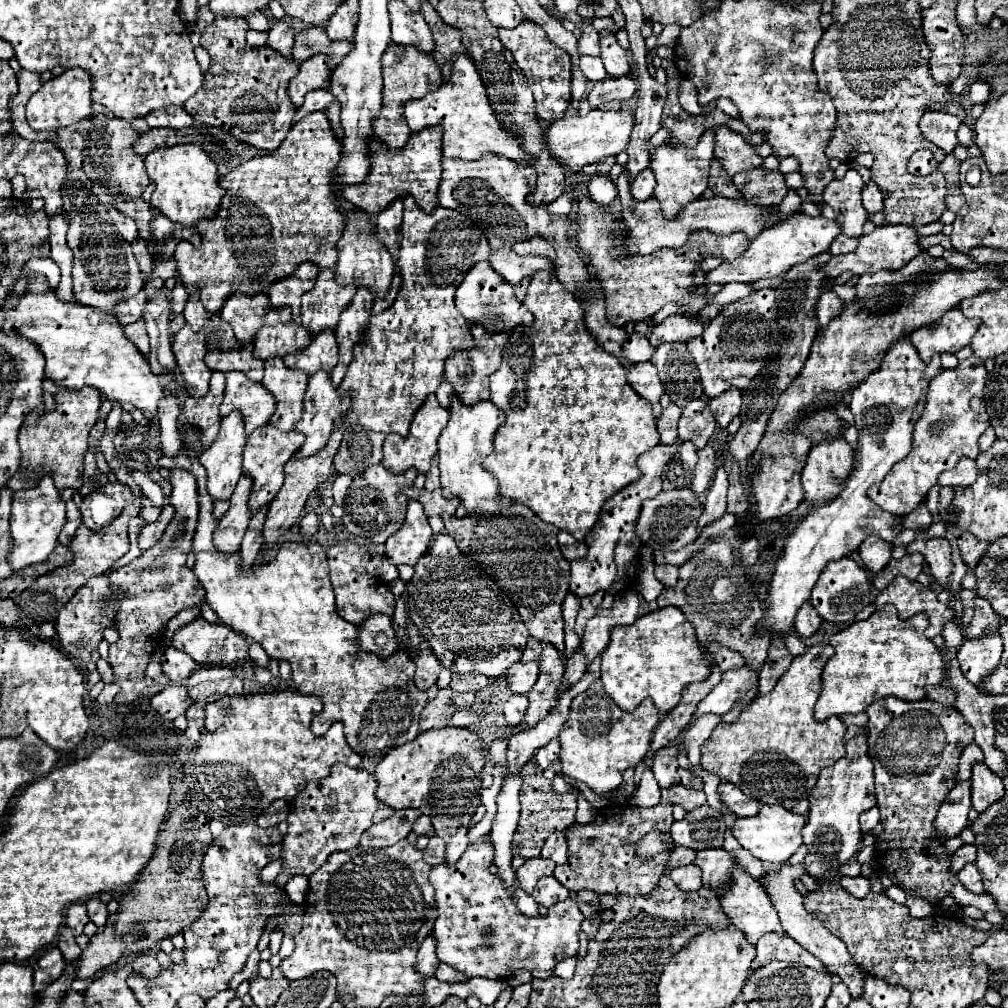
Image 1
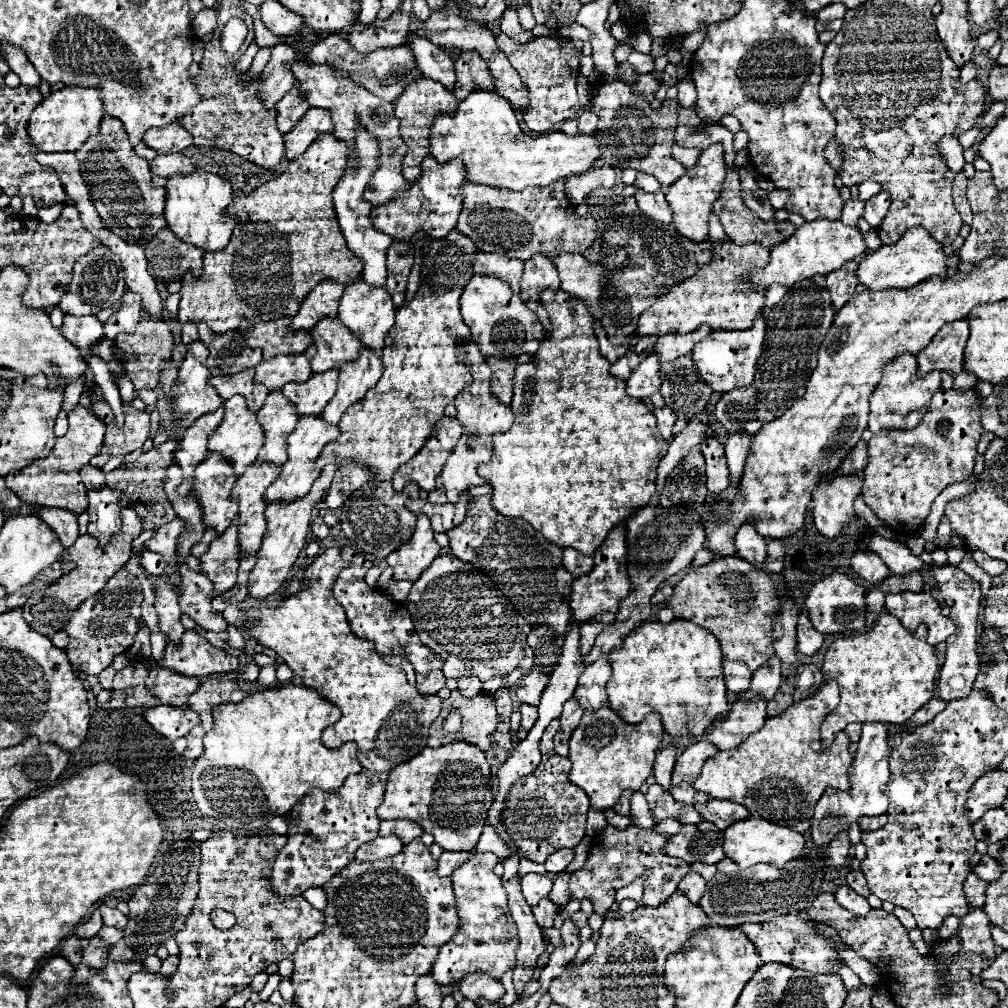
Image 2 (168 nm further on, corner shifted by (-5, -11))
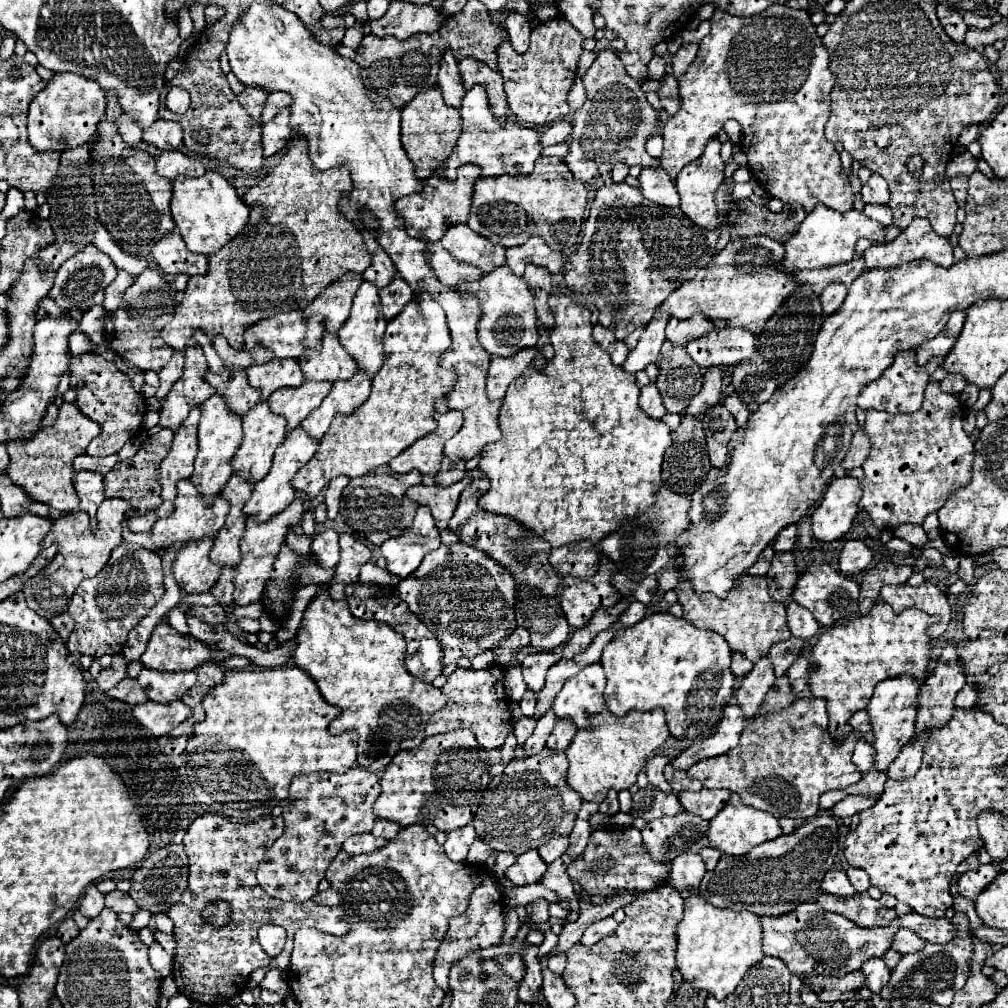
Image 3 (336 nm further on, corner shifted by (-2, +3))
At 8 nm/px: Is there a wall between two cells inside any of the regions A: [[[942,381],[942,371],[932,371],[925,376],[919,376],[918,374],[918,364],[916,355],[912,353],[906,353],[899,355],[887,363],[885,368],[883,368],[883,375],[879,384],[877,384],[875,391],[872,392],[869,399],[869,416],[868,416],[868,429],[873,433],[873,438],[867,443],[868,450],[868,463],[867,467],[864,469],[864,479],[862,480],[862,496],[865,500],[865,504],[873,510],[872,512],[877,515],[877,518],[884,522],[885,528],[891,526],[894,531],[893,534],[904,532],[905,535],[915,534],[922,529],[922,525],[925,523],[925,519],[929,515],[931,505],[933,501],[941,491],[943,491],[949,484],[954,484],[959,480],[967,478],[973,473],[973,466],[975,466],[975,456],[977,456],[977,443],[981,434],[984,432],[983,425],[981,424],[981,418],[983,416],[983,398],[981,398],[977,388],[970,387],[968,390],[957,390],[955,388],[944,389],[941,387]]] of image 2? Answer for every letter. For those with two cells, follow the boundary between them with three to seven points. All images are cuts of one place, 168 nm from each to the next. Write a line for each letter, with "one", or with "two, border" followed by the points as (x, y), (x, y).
A: two, border (940, 386), (930, 397), (926, 411), (914, 427), (909, 430), (892, 429), (873, 434)

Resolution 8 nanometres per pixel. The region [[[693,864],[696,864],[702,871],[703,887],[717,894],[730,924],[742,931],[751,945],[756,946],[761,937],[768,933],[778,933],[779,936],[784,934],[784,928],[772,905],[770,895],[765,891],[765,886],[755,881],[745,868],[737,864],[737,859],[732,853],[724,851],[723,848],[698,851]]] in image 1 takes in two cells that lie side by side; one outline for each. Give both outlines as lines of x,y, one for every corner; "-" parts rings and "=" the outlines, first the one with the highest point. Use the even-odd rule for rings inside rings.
723,848
706,849
696,852
693,861
702,871
703,887
714,891
718,898
733,884
733,869
737,859
=
740,864
734,866
733,884
723,893
720,904
730,920
730,924
742,931
753,946
756,946
761,937
766,936
768,933
778,933
779,936
784,934
784,928
780,923
780,918
778,918
778,913
772,905
770,895
765,891
765,886
755,881

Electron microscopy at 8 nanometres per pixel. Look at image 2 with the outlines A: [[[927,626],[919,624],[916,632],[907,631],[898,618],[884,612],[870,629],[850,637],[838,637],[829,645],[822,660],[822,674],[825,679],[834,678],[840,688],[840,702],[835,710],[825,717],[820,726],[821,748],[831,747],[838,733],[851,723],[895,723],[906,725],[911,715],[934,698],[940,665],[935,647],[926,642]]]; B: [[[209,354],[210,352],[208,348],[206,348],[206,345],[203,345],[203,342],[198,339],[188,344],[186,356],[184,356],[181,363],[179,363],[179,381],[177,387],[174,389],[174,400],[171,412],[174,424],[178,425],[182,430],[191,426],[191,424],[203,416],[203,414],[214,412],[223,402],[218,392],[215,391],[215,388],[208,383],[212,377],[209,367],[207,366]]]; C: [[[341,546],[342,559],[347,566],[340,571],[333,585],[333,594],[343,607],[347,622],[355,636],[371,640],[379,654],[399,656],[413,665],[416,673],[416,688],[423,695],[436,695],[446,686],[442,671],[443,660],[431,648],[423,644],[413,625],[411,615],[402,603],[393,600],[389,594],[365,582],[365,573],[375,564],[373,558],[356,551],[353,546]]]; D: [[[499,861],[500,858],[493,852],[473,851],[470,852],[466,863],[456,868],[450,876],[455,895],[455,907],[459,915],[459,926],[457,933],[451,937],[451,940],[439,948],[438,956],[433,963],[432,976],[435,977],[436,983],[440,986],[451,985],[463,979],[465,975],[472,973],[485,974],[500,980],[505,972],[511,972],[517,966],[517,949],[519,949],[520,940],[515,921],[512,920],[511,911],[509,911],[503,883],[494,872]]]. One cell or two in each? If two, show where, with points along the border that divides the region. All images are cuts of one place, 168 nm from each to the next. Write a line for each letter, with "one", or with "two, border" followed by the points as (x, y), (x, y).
A: one
B: one
C: one
D: one

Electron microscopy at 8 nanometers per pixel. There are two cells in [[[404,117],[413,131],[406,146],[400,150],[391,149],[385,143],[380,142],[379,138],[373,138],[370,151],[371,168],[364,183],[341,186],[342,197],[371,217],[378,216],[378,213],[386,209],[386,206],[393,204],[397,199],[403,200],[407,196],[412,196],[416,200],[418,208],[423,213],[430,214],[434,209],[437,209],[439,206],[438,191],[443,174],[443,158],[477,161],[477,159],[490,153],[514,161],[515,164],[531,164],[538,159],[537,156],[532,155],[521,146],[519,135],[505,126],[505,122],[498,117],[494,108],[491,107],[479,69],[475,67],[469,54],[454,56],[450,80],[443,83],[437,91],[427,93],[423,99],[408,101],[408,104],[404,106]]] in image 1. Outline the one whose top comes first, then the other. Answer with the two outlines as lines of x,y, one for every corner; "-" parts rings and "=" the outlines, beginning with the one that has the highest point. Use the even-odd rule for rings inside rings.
469,54
454,56
450,80
423,99
408,101
404,117
413,132
439,126
443,129
443,158
477,161
488,153
514,161
515,164
536,162
537,156
521,146
519,135
505,126
488,98
484,82
=
439,126
426,128
420,132
412,132
406,146
400,150
391,149
379,138
371,140
371,168
364,183
341,186
341,195
357,209
368,213
371,217
386,209
397,199
403,200
412,196
423,213
432,213
437,209
438,191
443,174
443,129

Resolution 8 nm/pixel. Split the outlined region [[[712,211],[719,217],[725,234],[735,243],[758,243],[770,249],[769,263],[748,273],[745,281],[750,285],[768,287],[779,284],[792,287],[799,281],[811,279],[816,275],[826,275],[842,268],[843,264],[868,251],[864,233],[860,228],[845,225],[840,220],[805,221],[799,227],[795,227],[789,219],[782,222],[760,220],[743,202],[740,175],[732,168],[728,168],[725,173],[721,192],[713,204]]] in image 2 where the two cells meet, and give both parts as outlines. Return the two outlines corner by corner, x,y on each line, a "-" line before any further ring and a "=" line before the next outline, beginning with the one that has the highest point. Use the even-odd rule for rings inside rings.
728,168
725,173
721,192
713,204
712,211
719,217
728,238
740,245
758,243
768,249
774,248
776,244
782,244
787,238
792,236
796,230
795,225
789,219
782,222
765,221
760,220
754,212
751,212
741,197
739,172
732,170
732,168
=
817,219
805,221
796,227
795,232
782,244
770,248
769,263
762,268
755,268
748,273
745,281
754,286
783,285
794,286
799,281
811,279
816,275
826,275
842,268
843,264
854,260
856,256
868,251
864,233
857,226
848,226
840,220

